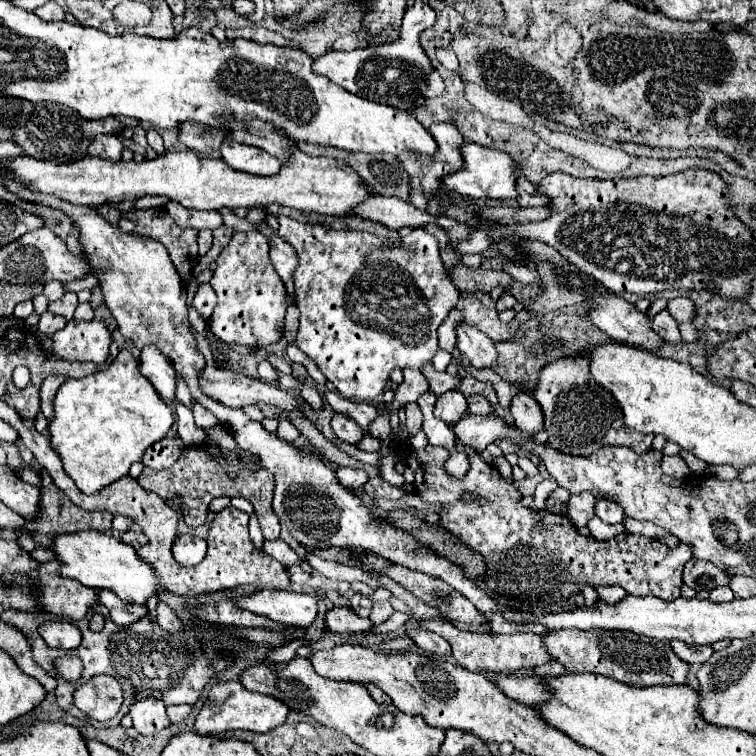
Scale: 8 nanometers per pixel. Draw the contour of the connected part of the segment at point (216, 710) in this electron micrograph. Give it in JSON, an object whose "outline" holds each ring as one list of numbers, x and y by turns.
{"outline":[[238,680,230,682,218,682,212,686,206,702,202,704,196,722,194,732,200,736,216,736,228,730,250,730,250,732,268,732,280,724,284,724,288,716,286,704,280,704,280,700,272,700,272,696,260,696,256,692,248,692]]}

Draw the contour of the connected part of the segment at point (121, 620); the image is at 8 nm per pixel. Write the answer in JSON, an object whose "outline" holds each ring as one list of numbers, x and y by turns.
{"outline":[[98,590,96,594,98,594,100,604,104,604,110,610,110,618,118,626,128,626,130,622,136,622,136,620,140,620,146,614,146,606,142,606,142,604,128,604,128,602,120,600,114,592]]}

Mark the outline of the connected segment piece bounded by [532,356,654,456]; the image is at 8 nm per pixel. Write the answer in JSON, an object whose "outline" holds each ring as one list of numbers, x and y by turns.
{"outline":[[572,356,572,360,552,360,540,370,540,378,532,392,536,402,544,414,544,430,548,432,546,444,562,454,570,456,590,456,596,448,606,446,626,446,636,454,648,452,652,448,652,438,648,434,632,432,624,428,624,420,620,416,620,408,616,408,616,400,604,392,604,388,596,388,592,384,592,376,588,376,588,364,580,360,580,356]]}

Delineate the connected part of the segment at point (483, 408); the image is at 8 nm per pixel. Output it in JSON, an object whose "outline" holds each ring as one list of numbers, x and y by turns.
{"outline":[[472,394,472,396,468,396,466,400,468,400,466,416,470,416,470,414,484,414,484,416,490,416,490,414,494,412,492,404,490,404,484,396,480,396,480,394]]}

